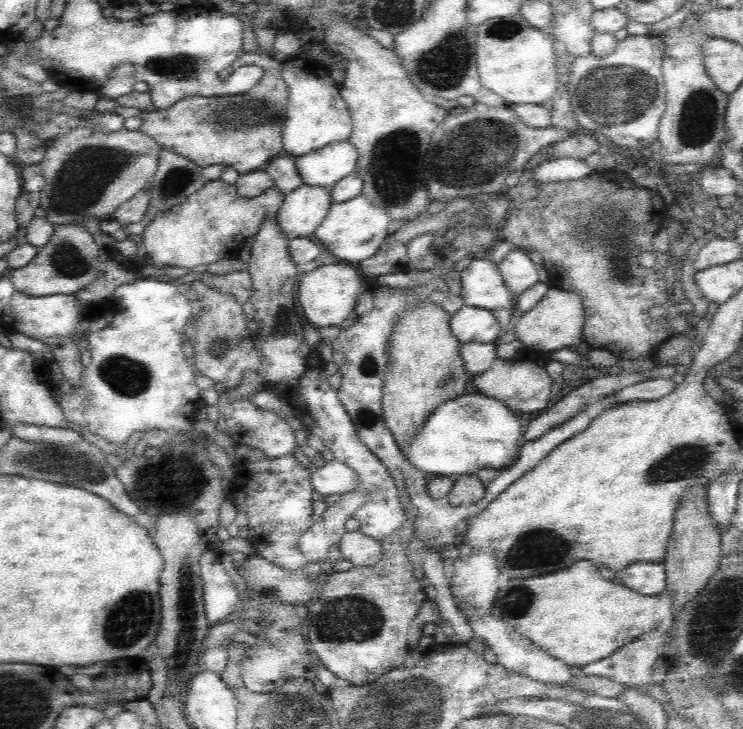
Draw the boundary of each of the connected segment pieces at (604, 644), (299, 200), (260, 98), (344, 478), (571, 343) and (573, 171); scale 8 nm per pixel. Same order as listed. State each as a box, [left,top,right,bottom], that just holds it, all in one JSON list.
[[490,562,673,666],[275,185,333,239],[140,51,289,175],[311,461,359,496],[513,287,584,352],[532,158,596,183]]

